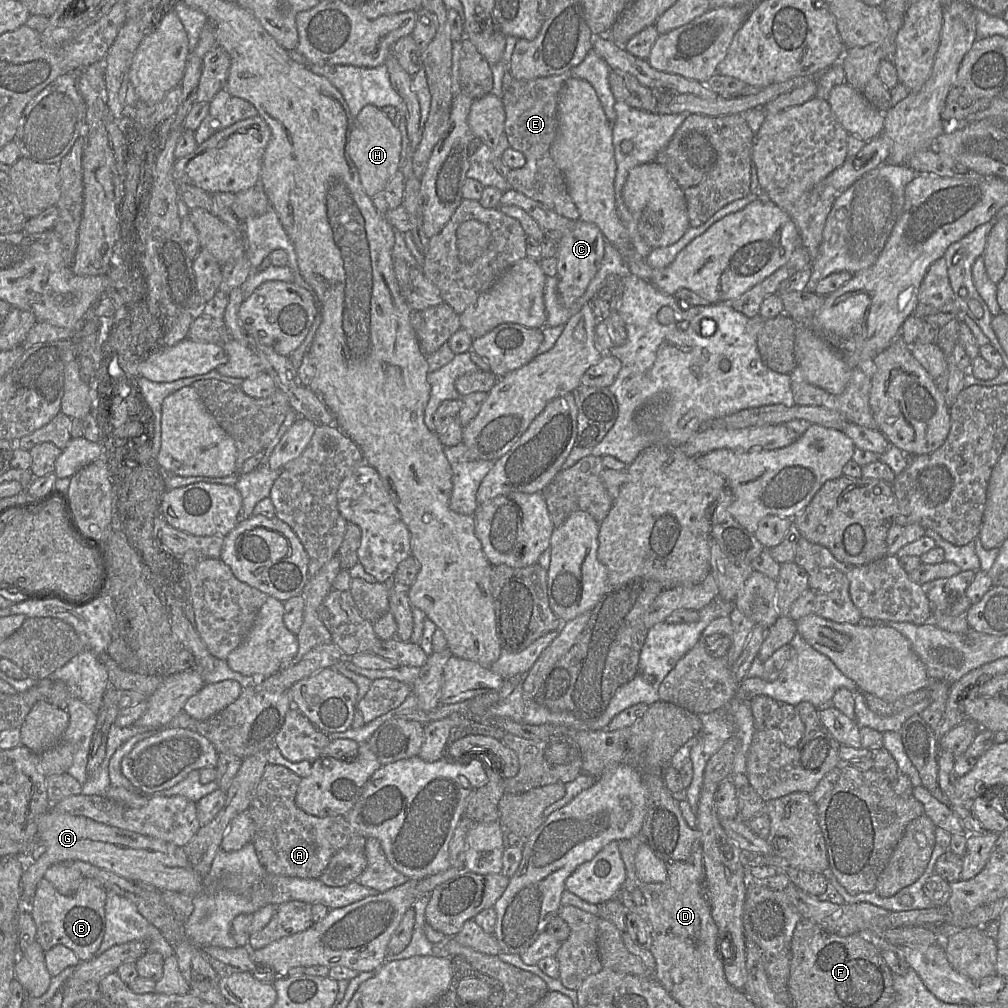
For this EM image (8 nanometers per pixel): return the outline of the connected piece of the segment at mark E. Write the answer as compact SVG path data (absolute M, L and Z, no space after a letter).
M570 71L530 80L514 80L503 91L501 99L505 109L504 134L509 147L523 153L526 159L524 166L510 170L505 177L506 181L512 189L544 204L557 214L576 221L579 219L578 209L567 191L562 172L550 154L558 128L559 95L565 82L572 77Z

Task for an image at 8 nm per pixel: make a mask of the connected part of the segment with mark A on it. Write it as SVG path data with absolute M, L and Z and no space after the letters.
M267 765L248 809L254 823L252 844L260 864L269 874L319 879L337 851L364 850L366 838L359 835L342 815L321 818L298 808L295 798L301 780L284 766Z

